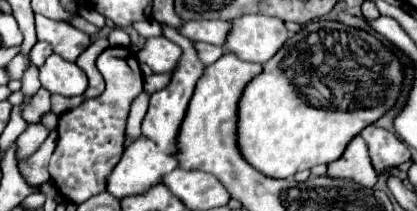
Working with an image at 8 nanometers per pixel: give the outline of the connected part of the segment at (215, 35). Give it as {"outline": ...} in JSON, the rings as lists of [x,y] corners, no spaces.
{"outline":[[[186,21],[178,31],[192,41],[224,45],[224,37],[228,35],[228,25],[230,25],[228,21]]]}

